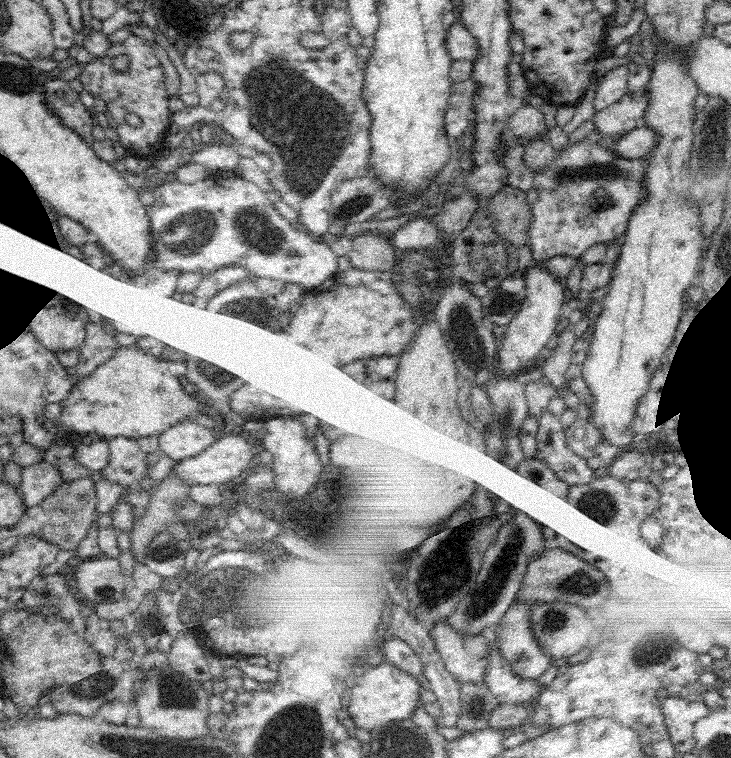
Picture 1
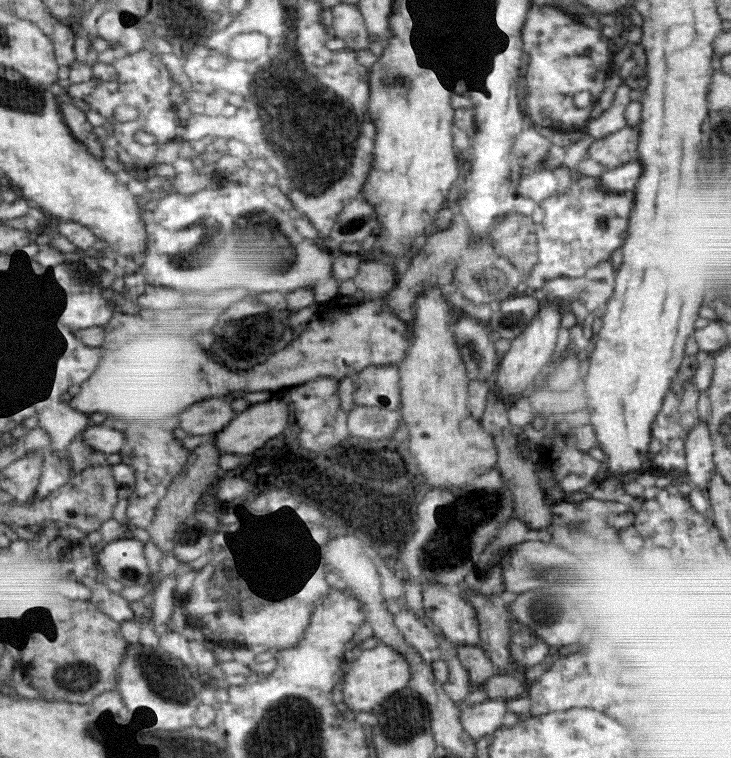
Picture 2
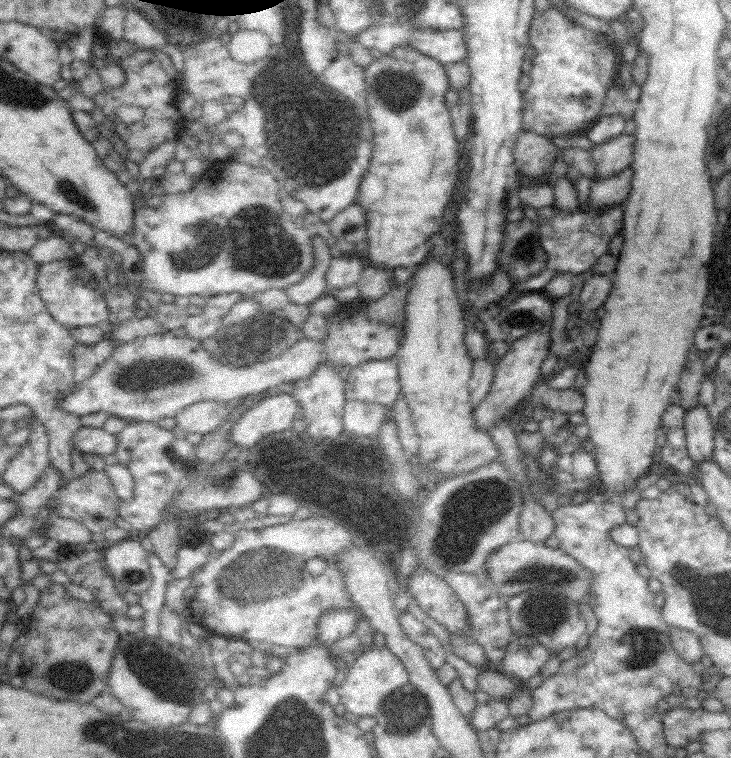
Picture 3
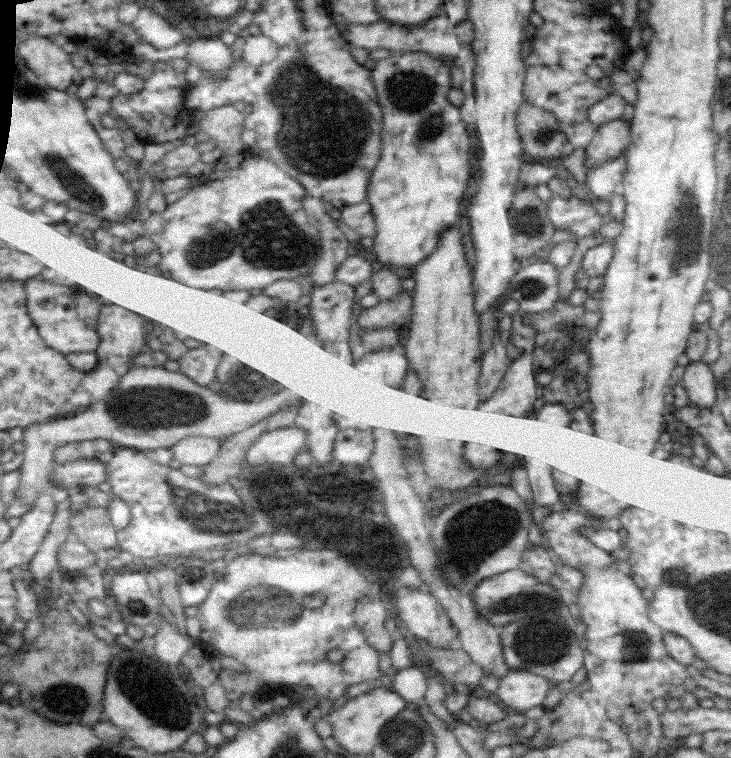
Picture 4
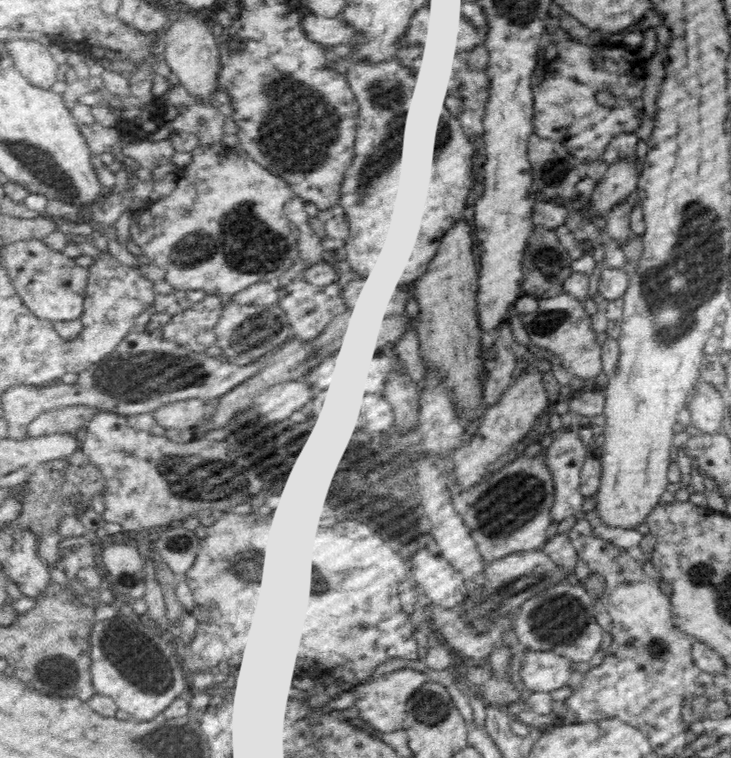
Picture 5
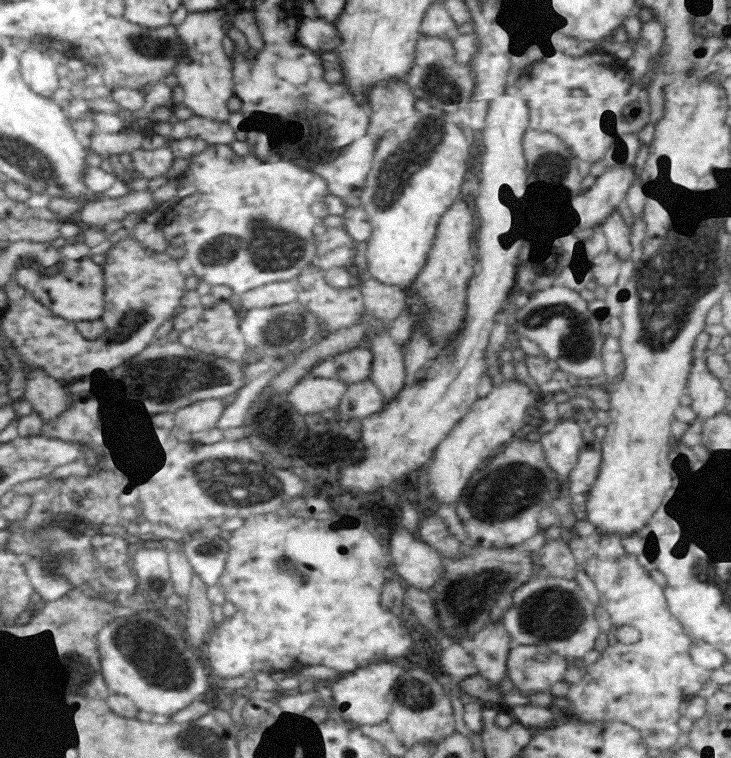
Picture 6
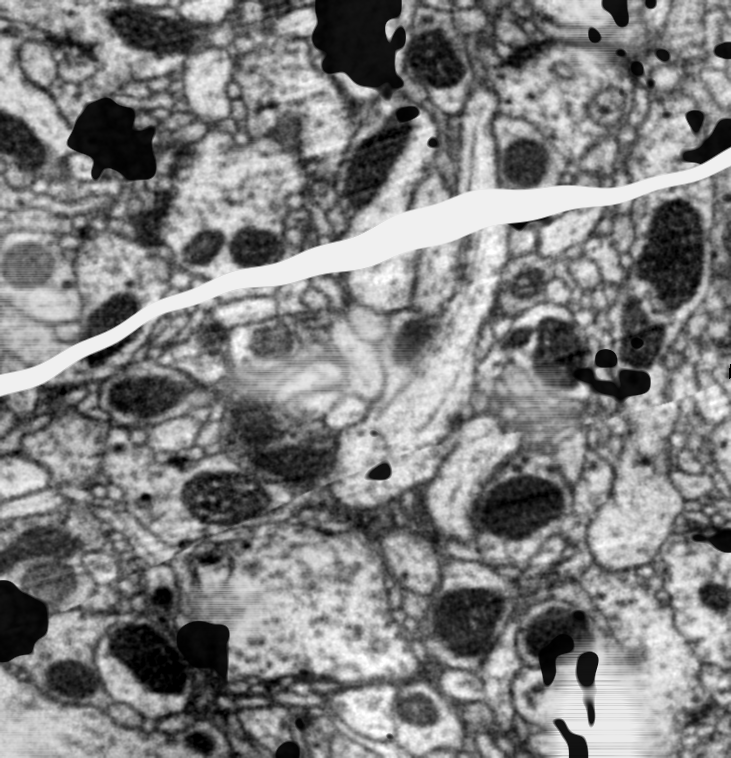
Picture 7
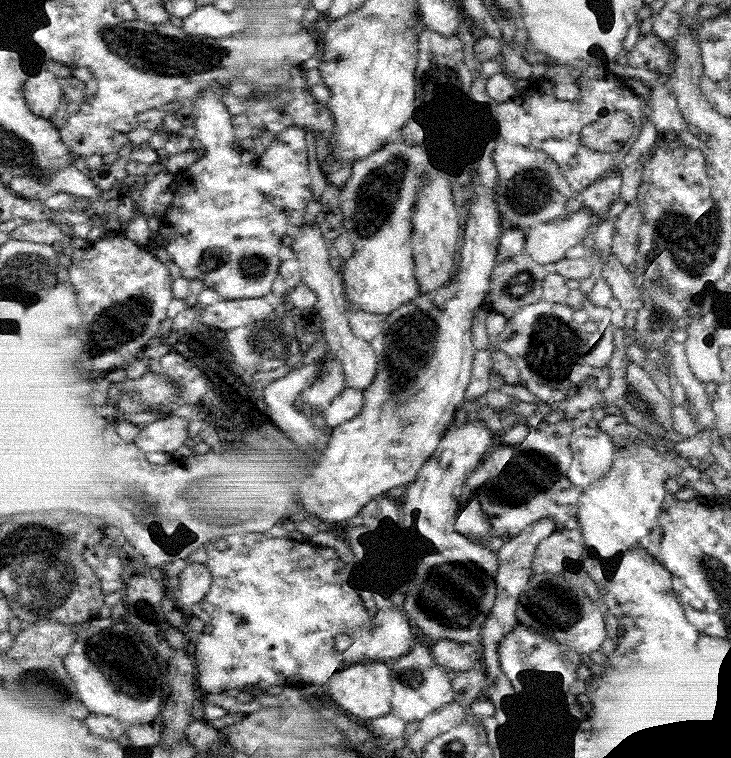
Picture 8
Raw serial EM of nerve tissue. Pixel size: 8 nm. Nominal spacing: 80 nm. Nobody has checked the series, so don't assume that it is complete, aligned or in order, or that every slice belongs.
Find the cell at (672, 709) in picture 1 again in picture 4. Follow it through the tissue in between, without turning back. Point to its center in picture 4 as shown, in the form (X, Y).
(676, 725)

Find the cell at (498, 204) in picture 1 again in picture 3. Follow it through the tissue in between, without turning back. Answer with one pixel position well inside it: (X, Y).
(522, 255)

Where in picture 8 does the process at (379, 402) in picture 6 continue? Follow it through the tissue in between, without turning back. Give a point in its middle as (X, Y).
(349, 403)

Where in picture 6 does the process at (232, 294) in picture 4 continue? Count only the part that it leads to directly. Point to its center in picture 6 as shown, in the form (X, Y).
(216, 332)

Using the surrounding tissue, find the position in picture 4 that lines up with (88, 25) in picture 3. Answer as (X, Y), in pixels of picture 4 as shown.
(97, 27)

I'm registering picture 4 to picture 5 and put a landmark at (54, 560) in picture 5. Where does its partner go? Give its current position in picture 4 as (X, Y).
(69, 588)

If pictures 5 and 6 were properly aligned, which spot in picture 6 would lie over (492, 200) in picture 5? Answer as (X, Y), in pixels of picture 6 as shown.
(488, 194)

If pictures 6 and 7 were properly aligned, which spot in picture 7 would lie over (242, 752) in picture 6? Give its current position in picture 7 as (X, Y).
(243, 756)

